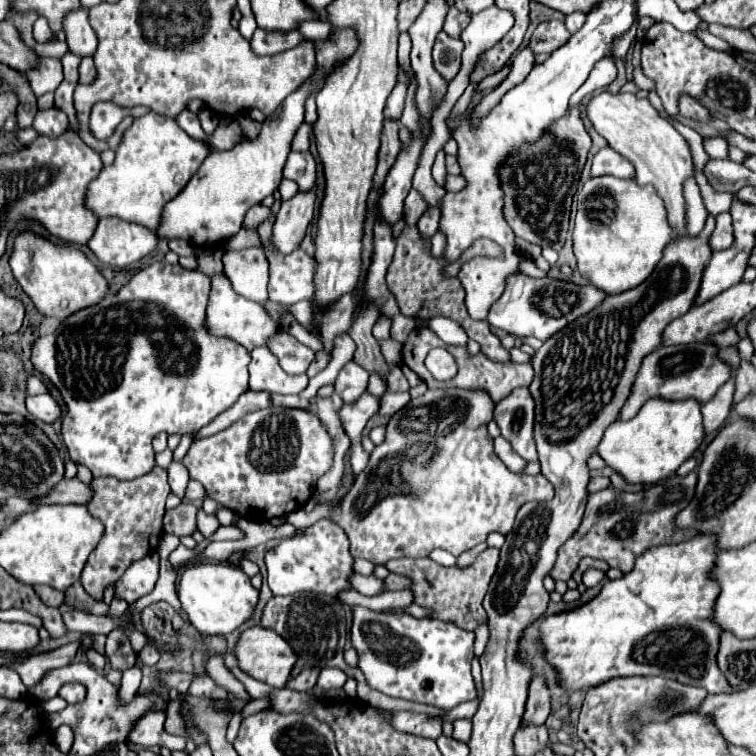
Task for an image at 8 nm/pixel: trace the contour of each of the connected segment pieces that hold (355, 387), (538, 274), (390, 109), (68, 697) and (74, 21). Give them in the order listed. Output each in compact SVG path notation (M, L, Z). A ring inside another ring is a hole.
M347 362L337 376L335 392L343 398L343 402L351 404L367 390L367 380L369 380L369 372L365 368L361 368L355 362Z
M521 257L520 270L522 273L534 278L543 278L547 276L547 272L539 269L532 260L525 257Z
M399 82L399 84L393 88L393 92L391 92L391 96L389 96L389 102L387 102L387 106L385 106L385 116L387 116L387 118L393 118L393 120L401 118L401 112L403 112L403 108L405 108L405 96L407 96L407 84Z
M65 684L65 686L61 686L59 696L61 696L67 704L81 702L81 700L85 698L85 686L83 686L83 684Z
M79 6L75 10L69 10L63 20L63 32L67 36L69 50L81 56L93 56L97 50L97 36L95 30L89 24L87 8Z

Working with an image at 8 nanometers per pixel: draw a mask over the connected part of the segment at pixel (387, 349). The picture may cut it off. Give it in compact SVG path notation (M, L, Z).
M389 338L388 340L378 341L385 361L390 367L395 367L401 361L402 344Z

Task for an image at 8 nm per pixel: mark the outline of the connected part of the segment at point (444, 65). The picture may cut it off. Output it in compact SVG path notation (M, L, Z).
M443 30L439 32L433 46L433 64L445 80L453 80L455 74L459 72L461 52L463 46L459 38L451 38Z

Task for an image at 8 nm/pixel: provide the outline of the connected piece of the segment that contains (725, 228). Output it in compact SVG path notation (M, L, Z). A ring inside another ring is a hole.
M719 214L717 216L717 228L711 236L711 248L713 250L723 250L733 244L733 226L731 226L731 214Z

